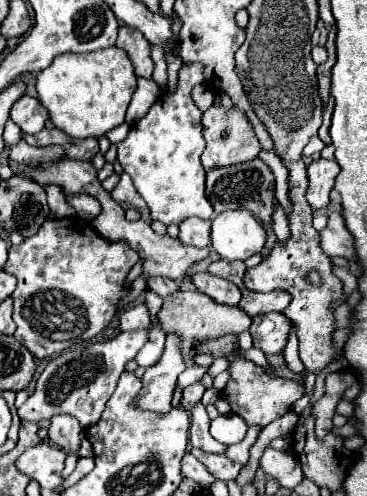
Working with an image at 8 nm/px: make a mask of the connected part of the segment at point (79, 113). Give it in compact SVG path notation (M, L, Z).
M102 48L86 54L62 54L36 76L38 100L48 110L52 124L72 138L98 138L120 126L136 90L136 74L128 54L118 48Z

